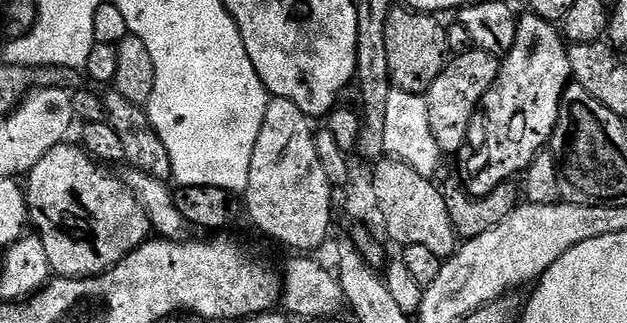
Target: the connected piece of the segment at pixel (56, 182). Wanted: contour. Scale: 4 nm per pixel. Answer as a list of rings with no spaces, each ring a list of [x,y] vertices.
[[[61,144],[50,148],[38,164],[26,176],[27,207],[30,211],[30,222],[36,225],[35,233],[50,256],[53,275],[62,278],[91,278],[118,264],[130,252],[134,252],[142,243],[149,241],[153,233],[152,221],[146,216],[139,198],[129,190],[123,181],[120,182],[111,174],[111,169],[94,161],[85,154],[79,145]]]

